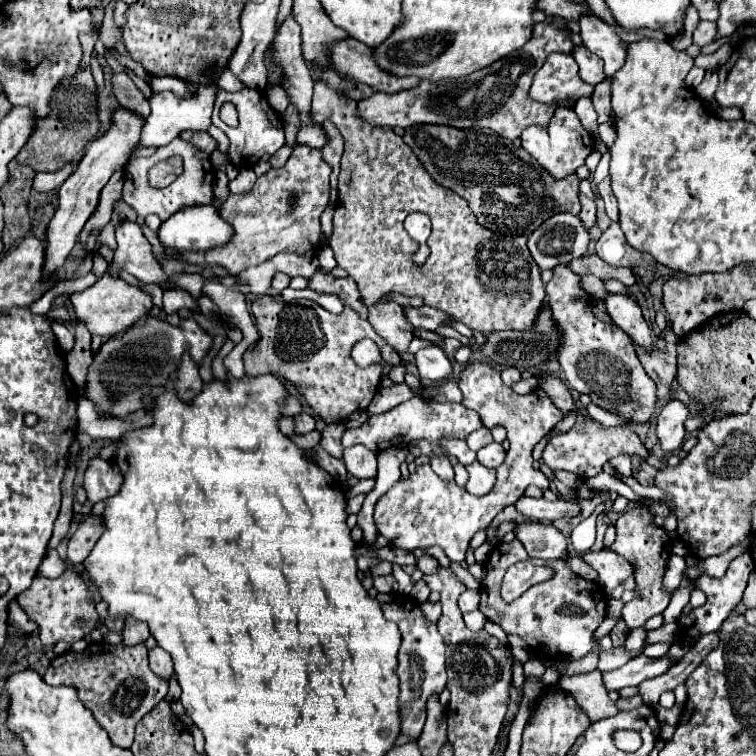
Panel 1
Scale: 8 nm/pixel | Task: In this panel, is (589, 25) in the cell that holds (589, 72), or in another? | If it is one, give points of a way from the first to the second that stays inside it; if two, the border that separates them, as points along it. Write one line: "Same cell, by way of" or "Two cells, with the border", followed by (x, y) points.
Two cells, with the border (585, 47), (586, 49), (588, 49), (589, 52), (592, 52), (594, 53), (594, 55), (600, 57), (600, 59), (603, 61), (604, 73), (607, 76)

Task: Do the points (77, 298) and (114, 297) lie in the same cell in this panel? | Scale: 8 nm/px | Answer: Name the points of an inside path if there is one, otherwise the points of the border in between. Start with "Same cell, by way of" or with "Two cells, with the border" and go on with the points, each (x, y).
Same cell, by way of (95, 302)

